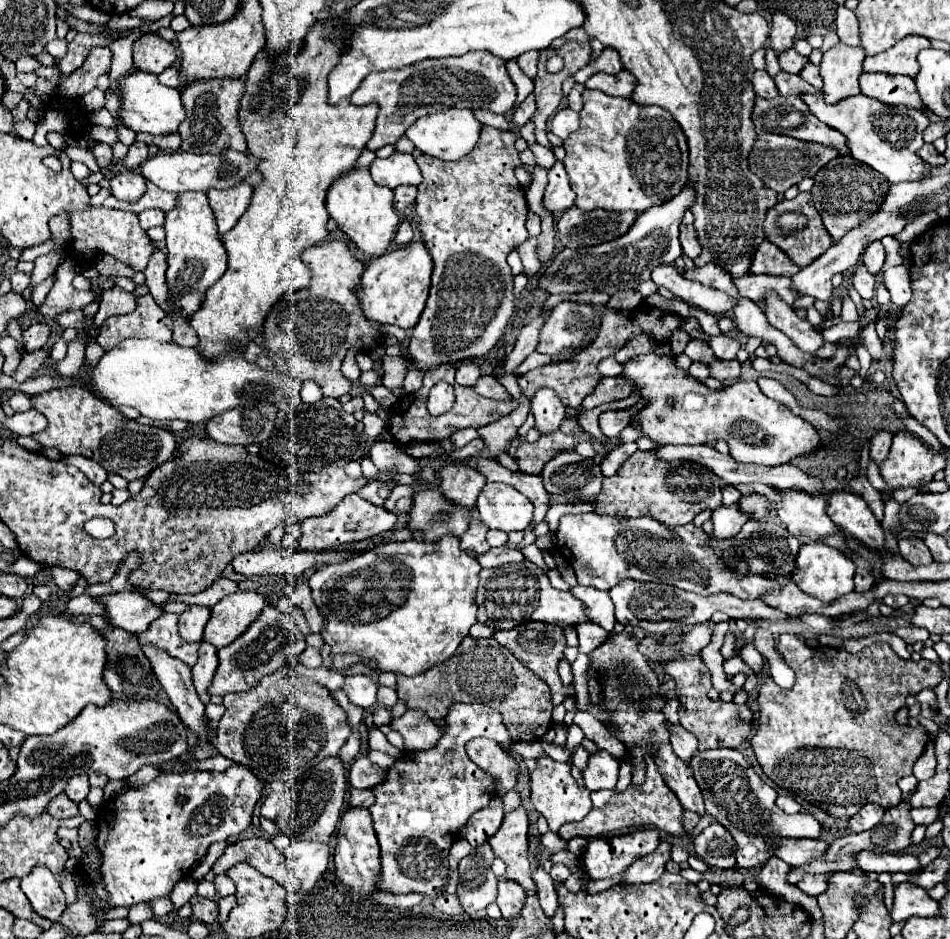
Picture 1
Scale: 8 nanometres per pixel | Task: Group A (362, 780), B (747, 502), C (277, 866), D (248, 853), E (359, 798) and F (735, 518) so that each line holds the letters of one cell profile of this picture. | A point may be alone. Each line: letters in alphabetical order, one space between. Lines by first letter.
A
B
C D
E
F

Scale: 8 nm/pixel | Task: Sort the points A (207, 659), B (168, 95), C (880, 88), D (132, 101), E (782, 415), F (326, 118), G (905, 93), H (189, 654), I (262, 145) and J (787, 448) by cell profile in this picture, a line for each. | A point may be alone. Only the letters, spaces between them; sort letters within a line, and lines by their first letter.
A
B D
C G
E J
F I
H

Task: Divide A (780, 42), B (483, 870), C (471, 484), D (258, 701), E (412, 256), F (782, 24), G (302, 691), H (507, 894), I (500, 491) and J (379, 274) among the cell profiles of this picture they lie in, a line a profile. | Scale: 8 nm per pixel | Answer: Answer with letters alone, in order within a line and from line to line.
A F
B
C
D G
E J
H
I

